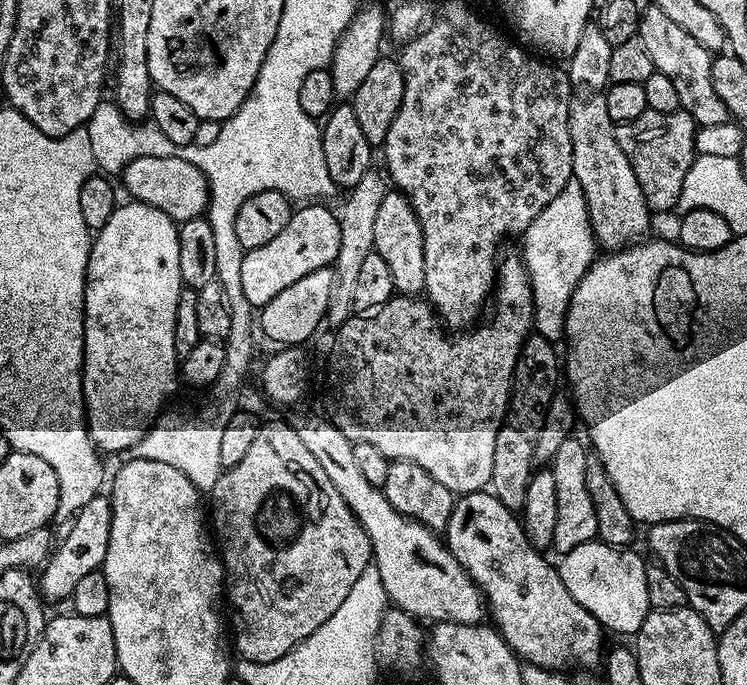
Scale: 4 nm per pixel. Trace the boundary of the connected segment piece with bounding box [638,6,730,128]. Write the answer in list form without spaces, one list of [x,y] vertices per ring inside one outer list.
[[[651,6],[642,14],[638,38],[642,46],[646,46],[646,54],[650,54],[653,69],[670,78],[674,90],[678,90],[681,109],[690,113],[699,127],[729,123],[730,117],[726,106],[718,98],[718,94],[714,94],[710,78],[713,53],[698,46],[698,41],[690,38],[690,34],[686,34],[686,30],[682,30],[682,26],[677,26],[663,10]]]

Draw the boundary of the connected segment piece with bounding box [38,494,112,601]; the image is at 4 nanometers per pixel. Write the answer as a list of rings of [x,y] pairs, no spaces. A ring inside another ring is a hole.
[[[107,495],[90,498],[82,510],[74,517],[72,529],[64,536],[64,545],[57,547],[48,557],[38,576],[40,595],[45,601],[64,600],[71,597],[74,586],[85,574],[101,571],[106,558],[106,546],[110,546],[110,522],[112,521],[112,502]],[[76,524],[76,525],[75,525]],[[44,572],[44,573],[43,573]]]

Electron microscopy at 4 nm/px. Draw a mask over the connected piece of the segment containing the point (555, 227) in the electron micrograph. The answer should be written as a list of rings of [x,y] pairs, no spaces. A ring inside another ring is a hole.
[[[576,179],[568,180],[566,186],[562,186],[562,190],[558,190],[558,195],[551,200],[550,206],[546,206],[546,210],[542,210],[542,214],[538,214],[534,222],[530,222],[530,226],[522,234],[523,240],[522,259],[528,282],[532,287],[532,323],[535,335],[553,342],[563,341],[564,323],[570,308],[570,298],[578,282],[582,282],[582,278],[588,275],[588,267],[598,256],[598,245],[588,221],[586,196],[582,194],[582,186],[578,186]]]

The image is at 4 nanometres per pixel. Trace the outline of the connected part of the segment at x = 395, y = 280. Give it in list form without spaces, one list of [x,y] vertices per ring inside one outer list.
[[[399,190],[385,191],[374,217],[374,251],[390,266],[392,287],[401,296],[419,297],[424,292],[426,270],[424,269],[424,239],[422,226],[404,193]]]

